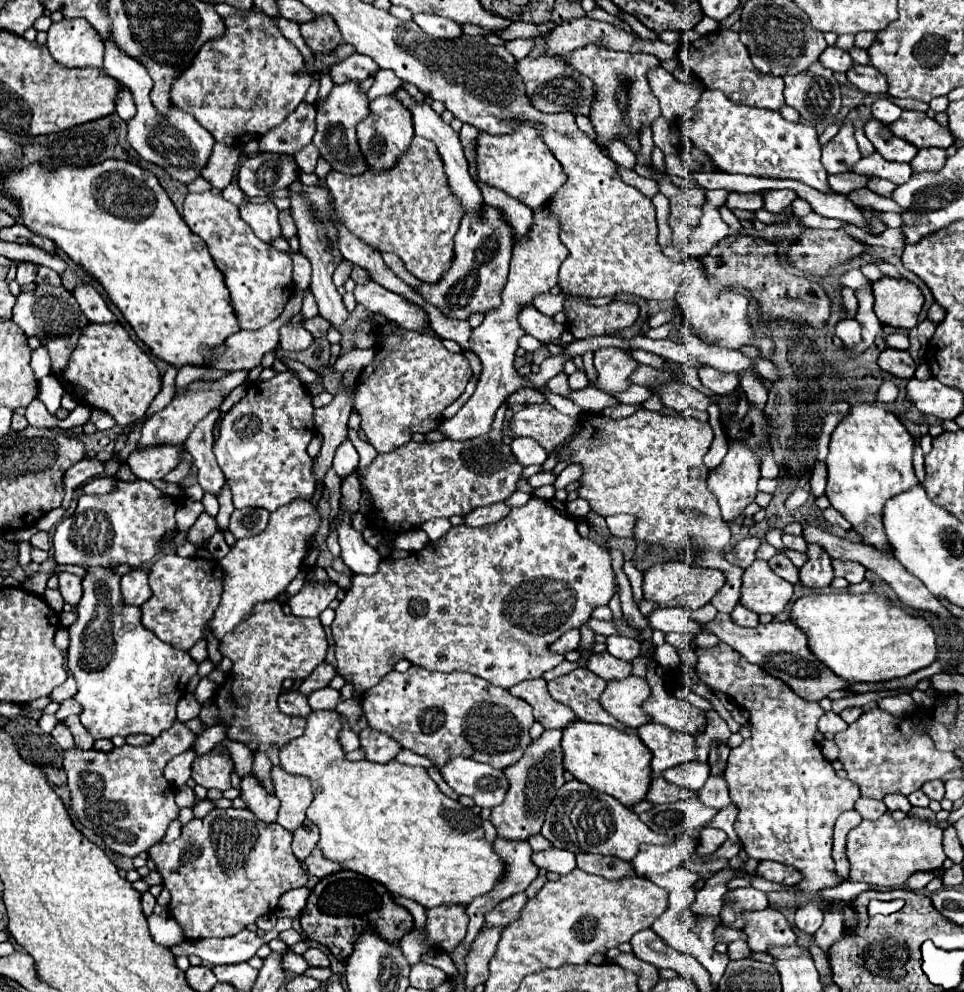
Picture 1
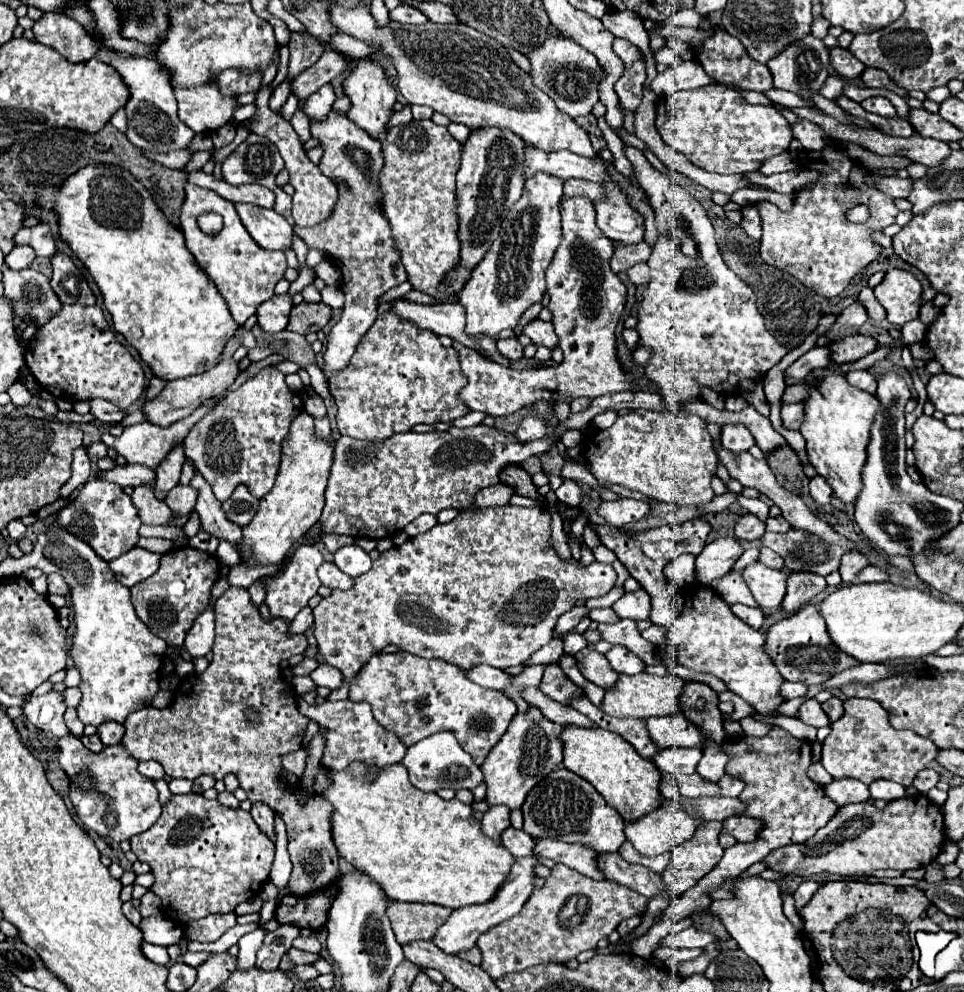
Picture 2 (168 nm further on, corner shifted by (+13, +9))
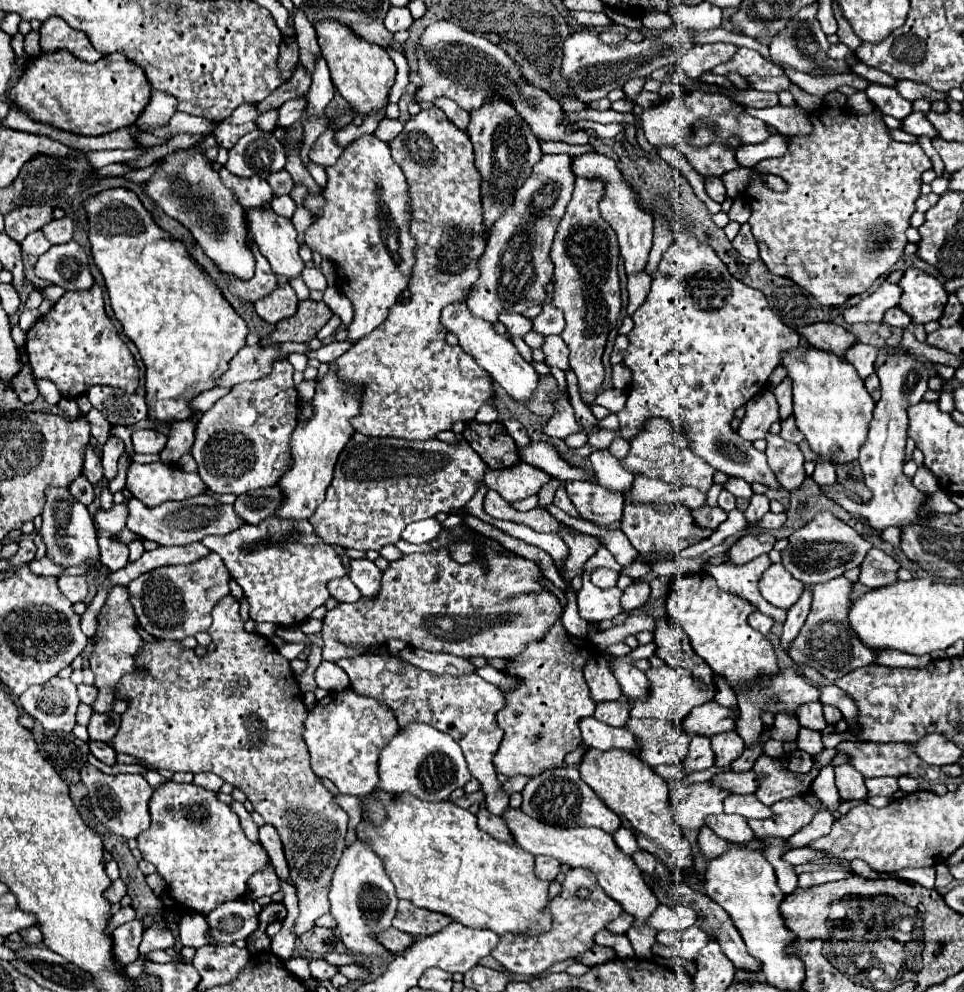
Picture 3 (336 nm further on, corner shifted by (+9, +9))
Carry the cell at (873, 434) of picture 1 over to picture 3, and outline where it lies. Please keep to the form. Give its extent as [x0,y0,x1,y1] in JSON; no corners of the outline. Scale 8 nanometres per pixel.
[780,343,874,465]

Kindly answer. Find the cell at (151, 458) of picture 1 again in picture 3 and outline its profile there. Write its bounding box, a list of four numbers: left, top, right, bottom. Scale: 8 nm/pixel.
[132,431,168,453]

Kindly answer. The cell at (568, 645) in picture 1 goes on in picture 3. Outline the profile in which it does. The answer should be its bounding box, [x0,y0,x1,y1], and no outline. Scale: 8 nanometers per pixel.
[578,573,624,621]

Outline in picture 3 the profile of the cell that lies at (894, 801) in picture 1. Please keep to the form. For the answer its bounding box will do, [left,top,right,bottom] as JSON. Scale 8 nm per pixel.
[866,777,898,797]

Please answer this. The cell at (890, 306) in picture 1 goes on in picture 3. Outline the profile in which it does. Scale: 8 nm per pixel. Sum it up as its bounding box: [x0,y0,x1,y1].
[900,269,948,323]

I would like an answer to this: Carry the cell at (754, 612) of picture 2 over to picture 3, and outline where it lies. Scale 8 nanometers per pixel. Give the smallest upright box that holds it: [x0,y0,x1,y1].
[748,611,774,635]

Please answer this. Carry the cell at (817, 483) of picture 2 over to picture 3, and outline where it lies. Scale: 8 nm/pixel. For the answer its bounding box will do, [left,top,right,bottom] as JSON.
[812,463,836,487]

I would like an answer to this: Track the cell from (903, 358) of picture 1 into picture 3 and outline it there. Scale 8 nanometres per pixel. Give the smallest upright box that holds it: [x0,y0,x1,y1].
[796,323,856,357]

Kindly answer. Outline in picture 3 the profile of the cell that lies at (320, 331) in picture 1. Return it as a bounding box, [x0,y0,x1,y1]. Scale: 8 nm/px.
[262,299,332,343]

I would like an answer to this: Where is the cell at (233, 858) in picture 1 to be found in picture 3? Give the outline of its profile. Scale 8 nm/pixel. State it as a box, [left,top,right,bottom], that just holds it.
[138,781,270,915]

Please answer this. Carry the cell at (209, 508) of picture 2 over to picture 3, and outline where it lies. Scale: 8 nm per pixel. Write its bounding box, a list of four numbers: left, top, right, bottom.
[202,517,346,627]

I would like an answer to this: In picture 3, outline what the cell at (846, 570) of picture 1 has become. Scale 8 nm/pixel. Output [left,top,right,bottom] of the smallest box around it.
[860,549,900,587]

